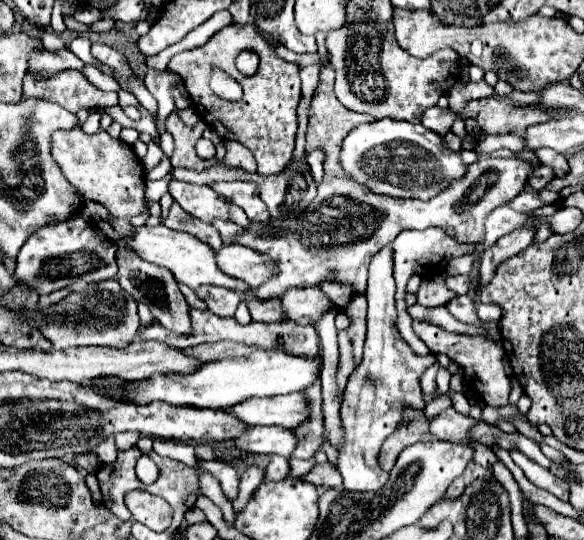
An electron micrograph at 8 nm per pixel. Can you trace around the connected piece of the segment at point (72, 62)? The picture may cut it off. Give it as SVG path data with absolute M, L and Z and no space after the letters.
M41 48L41 52L33 52L33 56L29 56L29 70L37 72L37 74L53 74L59 70L81 70L85 66L83 60L79 60L69 48L57 50L57 52L49 52L45 48Z

